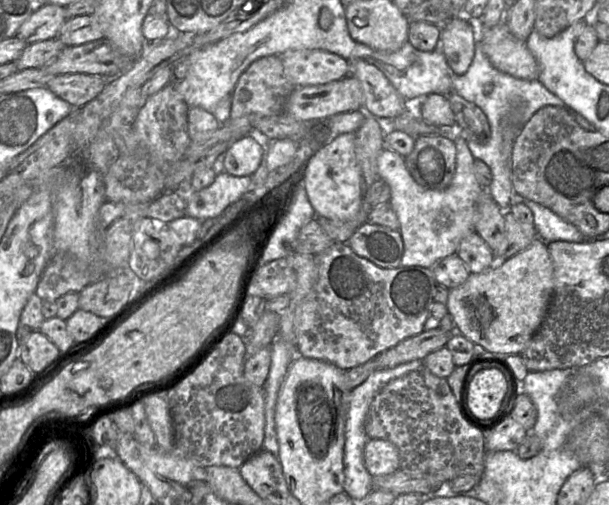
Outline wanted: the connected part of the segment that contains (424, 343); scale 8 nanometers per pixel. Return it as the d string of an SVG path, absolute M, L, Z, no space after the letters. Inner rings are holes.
M440 328L424 330L373 358L376 361L376 370L390 369L414 360L424 360L431 352L444 347L450 338L451 334Z

